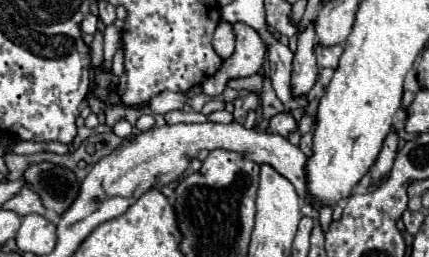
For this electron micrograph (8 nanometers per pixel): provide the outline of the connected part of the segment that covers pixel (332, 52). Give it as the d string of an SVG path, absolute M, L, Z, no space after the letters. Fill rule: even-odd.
M317 46L315 54L317 54L317 64L321 68L333 68L335 70L339 64L339 58L343 54L343 46L329 46L329 48Z

